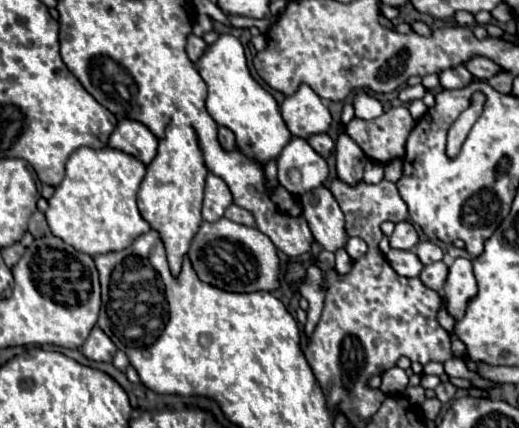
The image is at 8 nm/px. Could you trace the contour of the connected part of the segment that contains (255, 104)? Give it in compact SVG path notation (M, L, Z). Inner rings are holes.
M220 34L210 48L196 62L196 70L208 86L206 110L216 124L230 128L236 134L236 144L240 150L260 164L278 158L278 152L290 142L290 132L282 120L276 100L266 92L248 72L246 56L240 40L232 34Z

